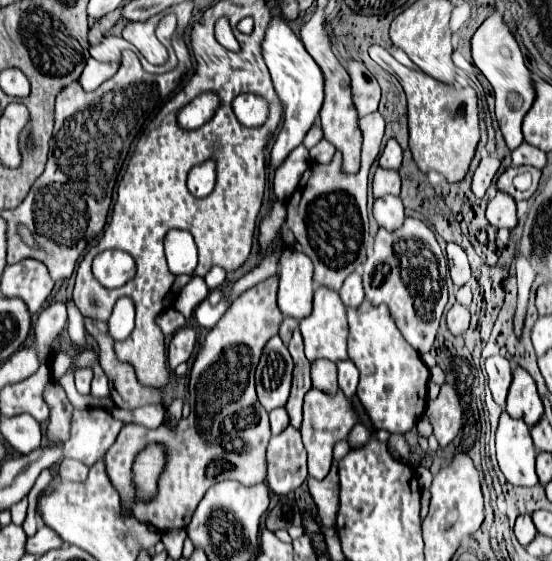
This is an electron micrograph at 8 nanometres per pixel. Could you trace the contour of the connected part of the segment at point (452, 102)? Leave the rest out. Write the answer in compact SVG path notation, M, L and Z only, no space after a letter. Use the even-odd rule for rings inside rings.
M371 46L369 56L389 74L393 74L405 94L409 104L409 148L413 152L413 160L421 172L435 170L443 174L449 182L459 182L469 172L469 164L475 156L475 148L479 144L479 108L477 94L471 86L457 90L455 86L447 86L439 80L429 78L421 72L405 54L405 65L399 64L383 46Z

